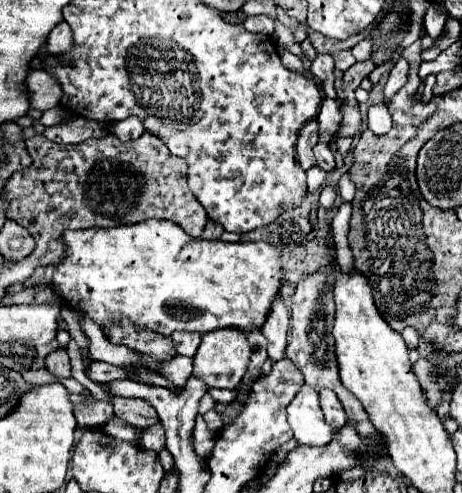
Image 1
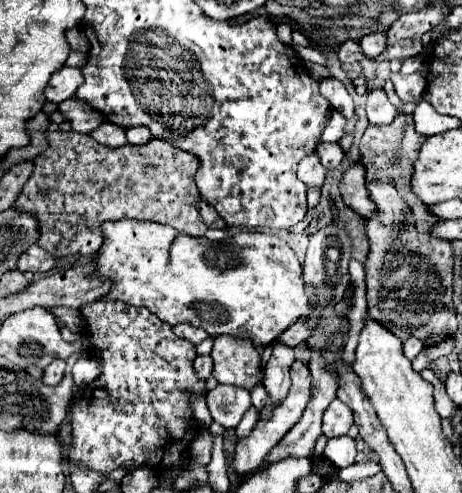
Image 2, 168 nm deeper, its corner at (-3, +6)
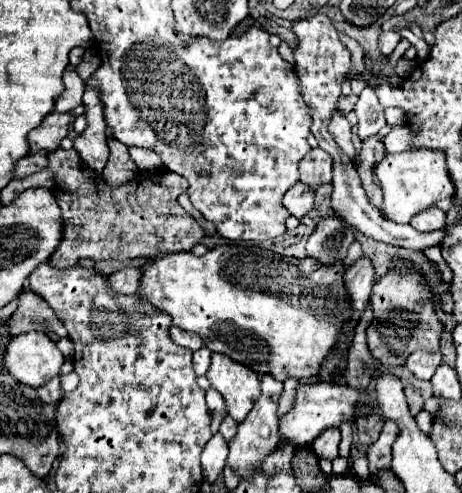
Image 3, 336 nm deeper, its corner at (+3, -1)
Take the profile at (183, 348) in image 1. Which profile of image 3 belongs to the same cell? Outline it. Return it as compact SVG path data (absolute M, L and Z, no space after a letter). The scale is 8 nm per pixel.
M172 325L172 329L170 329L170 337L172 337L172 341L174 341L176 345L186 347L186 349L190 349L190 351L198 351L198 349L204 345L202 339L200 339L200 335L190 333L190 331L184 331L184 329L176 327L176 325Z

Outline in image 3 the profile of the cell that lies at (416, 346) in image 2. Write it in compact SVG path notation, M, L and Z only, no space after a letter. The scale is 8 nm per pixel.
M414 351L408 357L406 367L412 371L414 377L422 379L422 381L430 381L436 367L442 361L442 353L440 351Z

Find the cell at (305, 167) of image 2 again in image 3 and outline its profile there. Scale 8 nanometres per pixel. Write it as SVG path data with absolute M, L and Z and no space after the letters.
M296 183L286 191L282 197L282 205L288 209L288 213L296 219L302 219L306 213L312 211L314 205L314 191L306 187L304 183Z

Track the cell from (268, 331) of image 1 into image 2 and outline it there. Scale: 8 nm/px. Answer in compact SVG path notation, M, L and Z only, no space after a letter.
M274 342L272 344L272 354L270 360L264 366L264 386L268 390L268 396L272 398L272 402L284 400L290 388L290 366L296 360L294 348L282 344L282 342Z

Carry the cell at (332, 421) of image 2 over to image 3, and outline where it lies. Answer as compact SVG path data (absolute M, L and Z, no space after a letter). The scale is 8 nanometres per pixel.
M336 427L320 433L314 443L312 443L312 451L316 453L318 459L328 459L334 461L338 457L338 443L340 443L340 431Z

